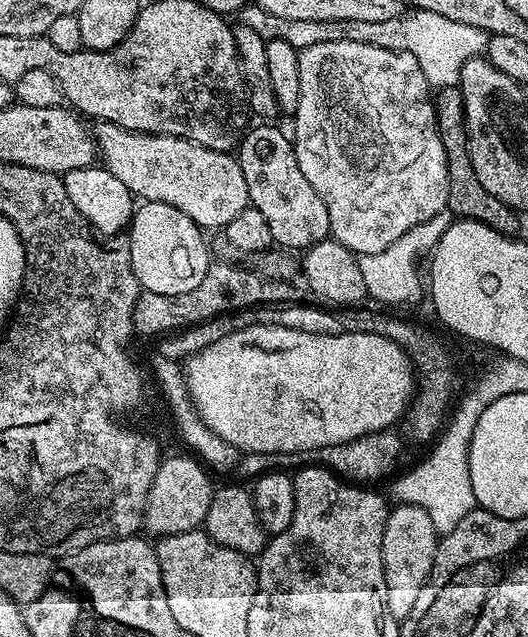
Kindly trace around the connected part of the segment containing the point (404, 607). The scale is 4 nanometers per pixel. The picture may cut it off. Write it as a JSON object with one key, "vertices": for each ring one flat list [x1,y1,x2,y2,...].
{"vertices":[[396,504,389,509,382,536,382,564,386,576,386,604,390,604,390,612,397,620,403,620,413,611,418,592,422,592,432,571,437,541,434,524,422,508]]}

